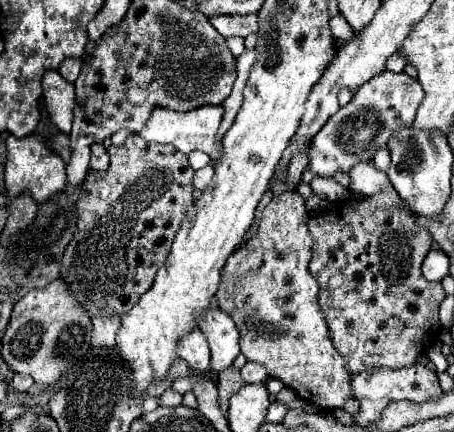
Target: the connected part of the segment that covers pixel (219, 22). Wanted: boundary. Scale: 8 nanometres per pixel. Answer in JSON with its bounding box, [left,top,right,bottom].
[214,16,258,38]

